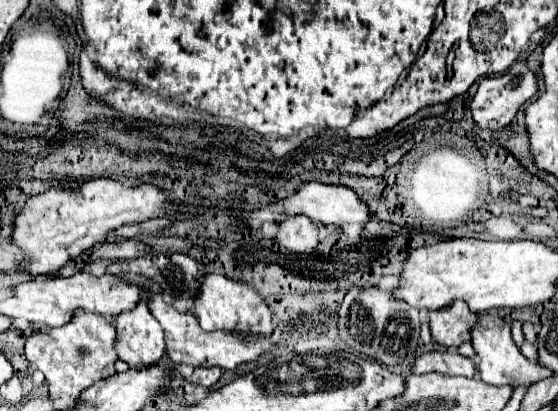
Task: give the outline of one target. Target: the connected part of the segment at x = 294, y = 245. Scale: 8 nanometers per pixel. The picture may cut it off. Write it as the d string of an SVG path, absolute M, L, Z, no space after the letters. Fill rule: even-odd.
M287 217L285 221L281 221L277 241L287 251L295 253L311 253L319 243L317 229L309 221L309 217Z

